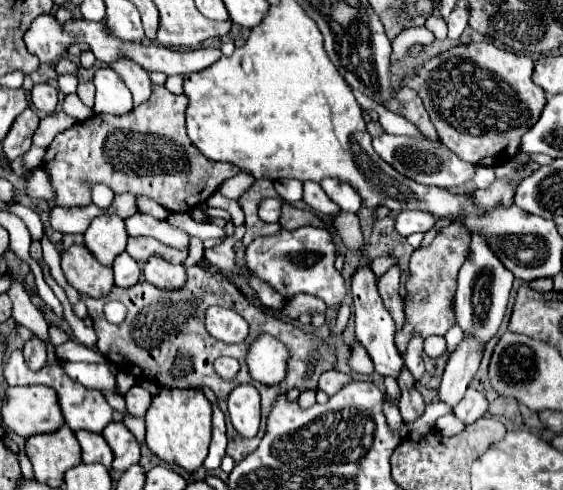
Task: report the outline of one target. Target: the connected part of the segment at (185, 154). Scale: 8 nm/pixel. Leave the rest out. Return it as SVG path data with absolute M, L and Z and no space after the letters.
M152 85L152 95L130 113L92 115L56 135L42 161L56 187L56 201L49 206L90 205L92 183L104 183L114 193L146 195L168 211L190 211L184 209L184 203L196 207L206 201L224 179L238 173L238 167L200 155L186 135L186 105L184 95L174 95L164 85Z

